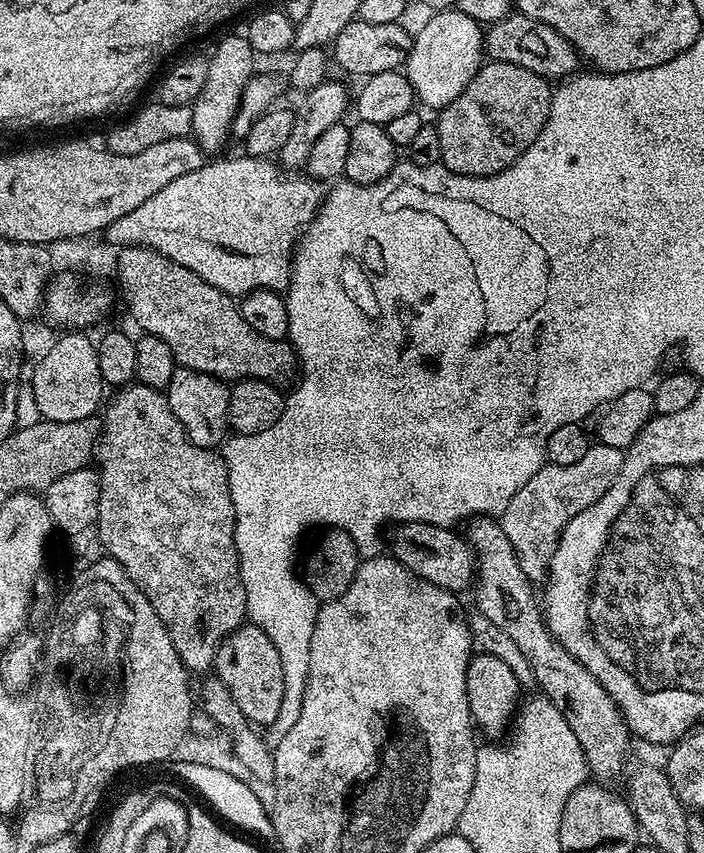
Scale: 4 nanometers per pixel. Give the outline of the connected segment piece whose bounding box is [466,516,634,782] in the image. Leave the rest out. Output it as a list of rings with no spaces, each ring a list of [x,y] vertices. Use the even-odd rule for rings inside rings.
[[[473,516],[467,521],[466,528],[468,545],[476,554],[475,611],[486,614],[494,626],[502,626],[502,630],[514,638],[518,650],[526,654],[530,670],[534,670],[535,687],[547,696],[550,703],[558,706],[562,718],[566,718],[570,730],[574,730],[574,738],[578,738],[582,746],[589,773],[597,781],[612,782],[608,780],[623,774],[628,764],[628,751],[634,743],[620,705],[610,698],[602,682],[598,682],[598,678],[594,678],[594,674],[590,674],[590,670],[586,670],[586,666],[582,666],[582,662],[569,654],[549,632],[537,593],[536,596],[532,593],[533,581],[522,574],[518,554],[514,554],[514,546],[510,546],[510,538],[506,538],[499,519]]]

